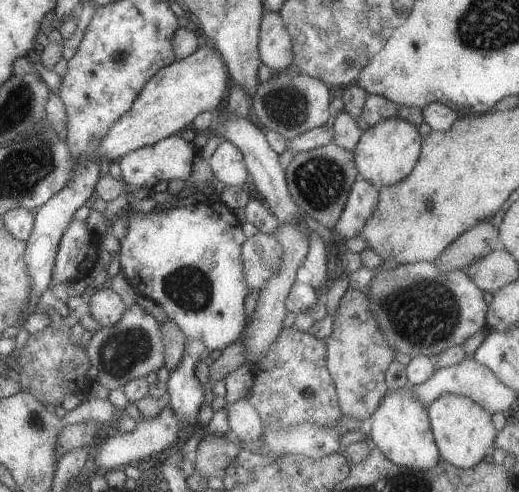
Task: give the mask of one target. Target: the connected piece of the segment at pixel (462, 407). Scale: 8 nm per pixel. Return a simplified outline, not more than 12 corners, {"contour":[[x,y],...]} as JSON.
{"contour":[[445,393],[426,408],[440,459],[469,468],[490,452],[491,414]]}

